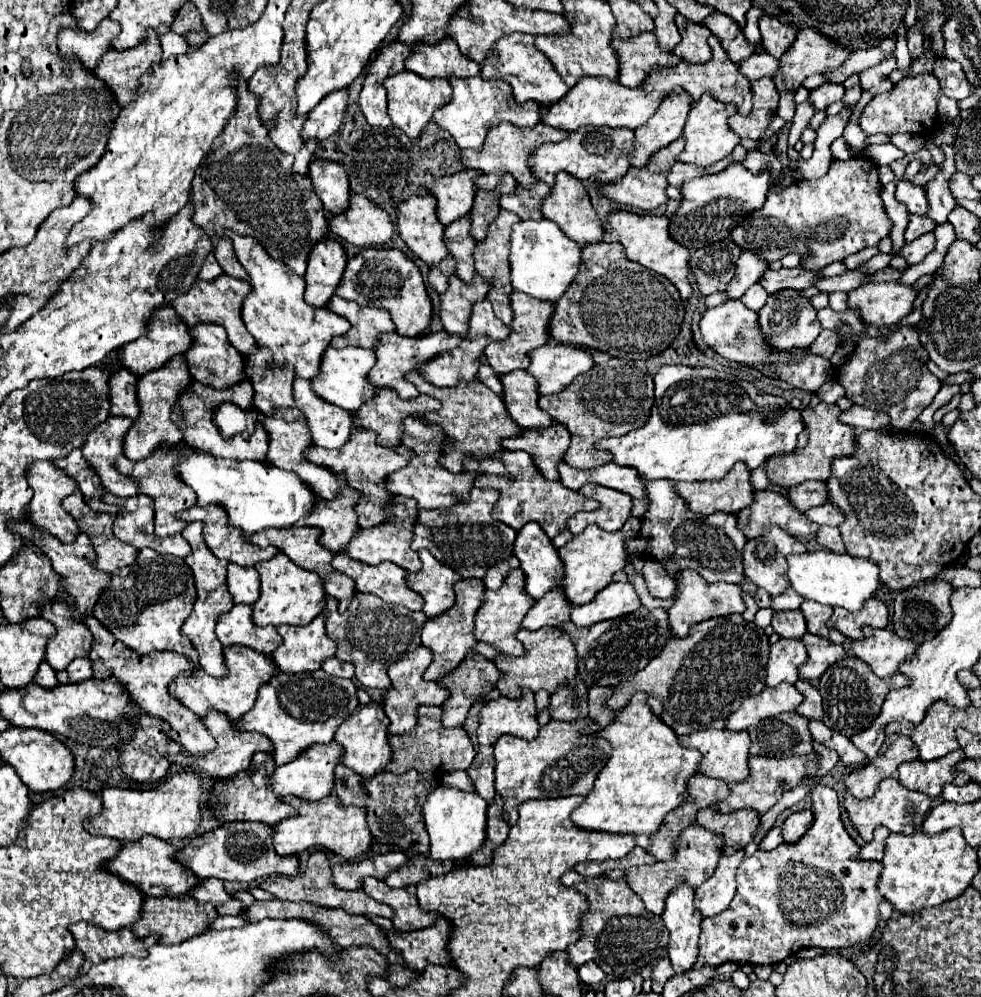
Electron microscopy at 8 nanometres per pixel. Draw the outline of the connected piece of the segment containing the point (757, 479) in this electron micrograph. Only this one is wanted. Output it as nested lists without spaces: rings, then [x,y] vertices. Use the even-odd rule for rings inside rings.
[[[769,458],[757,469],[751,472],[750,482],[752,487],[756,491],[765,490],[769,485],[769,479],[767,478],[767,473],[765,470],[765,466],[768,462]],[[762,473],[762,474],[761,474]]]

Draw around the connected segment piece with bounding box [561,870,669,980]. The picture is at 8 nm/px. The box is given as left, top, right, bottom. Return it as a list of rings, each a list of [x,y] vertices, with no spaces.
[[[573,870],[561,876],[561,884],[583,892],[589,900],[589,910],[581,916],[581,936],[567,948],[569,962],[579,968],[581,964],[595,960],[603,972],[613,978],[639,974],[647,966],[655,966],[661,958],[667,956],[669,932],[661,920],[645,910],[641,900],[629,890],[625,880],[609,880],[605,876],[585,878]]]

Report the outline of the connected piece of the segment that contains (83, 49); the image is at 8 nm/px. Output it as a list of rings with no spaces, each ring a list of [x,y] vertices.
[[[105,18],[93,32],[65,30],[57,34],[57,44],[65,60],[79,60],[87,68],[95,68],[97,60],[109,50],[109,42],[117,36],[119,24]]]

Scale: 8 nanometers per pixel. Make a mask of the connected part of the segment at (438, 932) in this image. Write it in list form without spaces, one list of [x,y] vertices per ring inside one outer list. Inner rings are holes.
[[[365,916],[379,924],[379,928],[385,928],[385,936],[389,936],[389,944],[401,952],[405,964],[409,968],[421,972],[427,964],[441,964],[449,966],[451,958],[447,954],[447,942],[451,936],[451,924],[445,918],[437,918],[429,928],[413,930],[413,932],[399,932],[393,928],[391,920],[377,918],[377,916]]]

